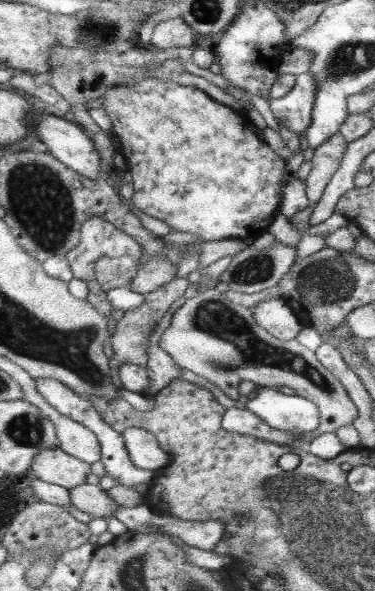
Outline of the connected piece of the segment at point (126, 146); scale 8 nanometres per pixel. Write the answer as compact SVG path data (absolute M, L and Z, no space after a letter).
M148 76L138 82L128 82L127 84L116 84L115 88L106 90L102 94L103 107L115 134L119 136L121 147L119 152L129 162L128 171L131 172L131 180L133 180L132 189L135 191L131 203L142 211L143 213L165 222L171 231L179 231L184 233L191 233L198 236L202 242L213 242L223 239L237 239L245 240L245 238L252 238L255 240L264 232L268 232L271 222L275 220L275 216L279 214L281 206L281 184L287 183L287 172L285 169L286 161L279 157L277 153L269 147L267 142L262 141L255 132L255 125L247 114L243 114L240 110L229 108L225 104L219 104L218 101L213 100L207 96L206 92L195 88L194 86L183 86L171 80L160 80L160 78L153 78Z

